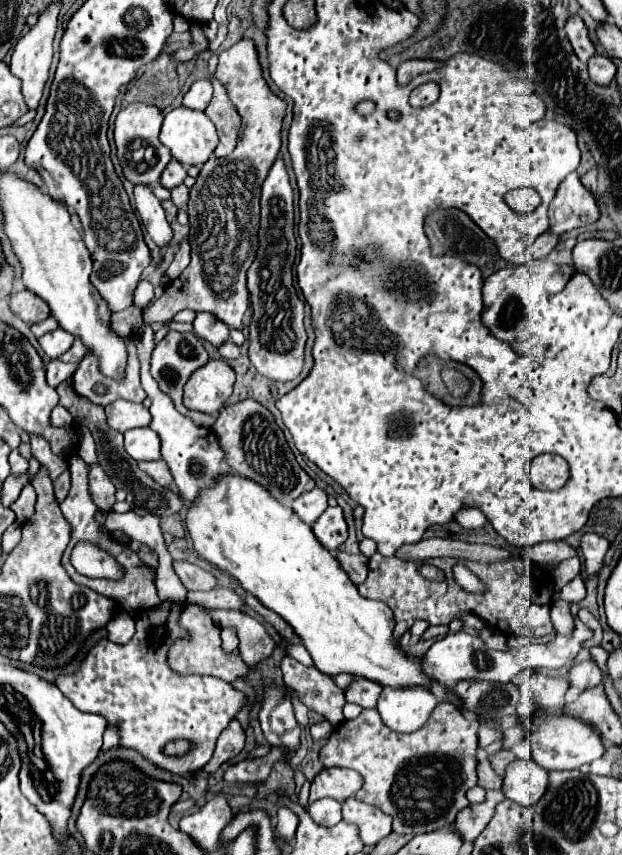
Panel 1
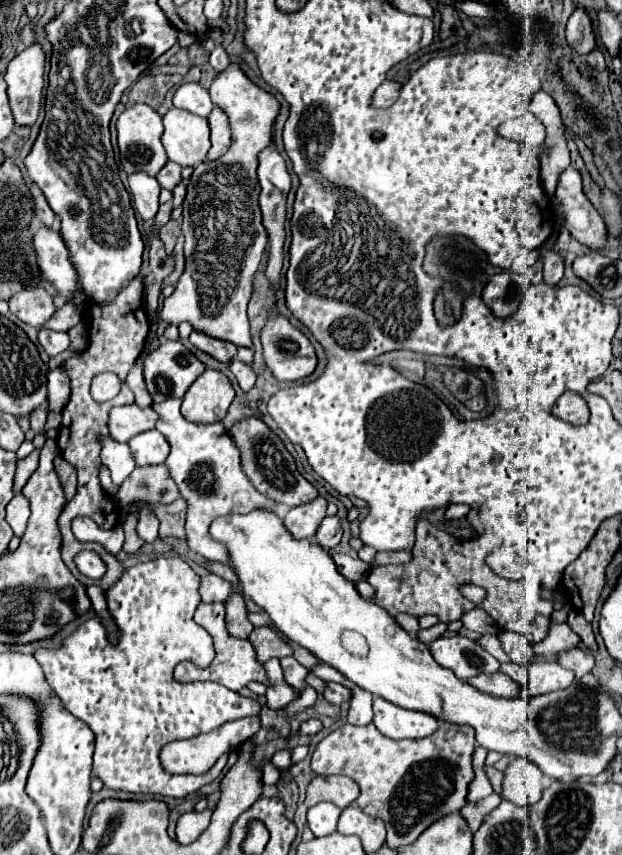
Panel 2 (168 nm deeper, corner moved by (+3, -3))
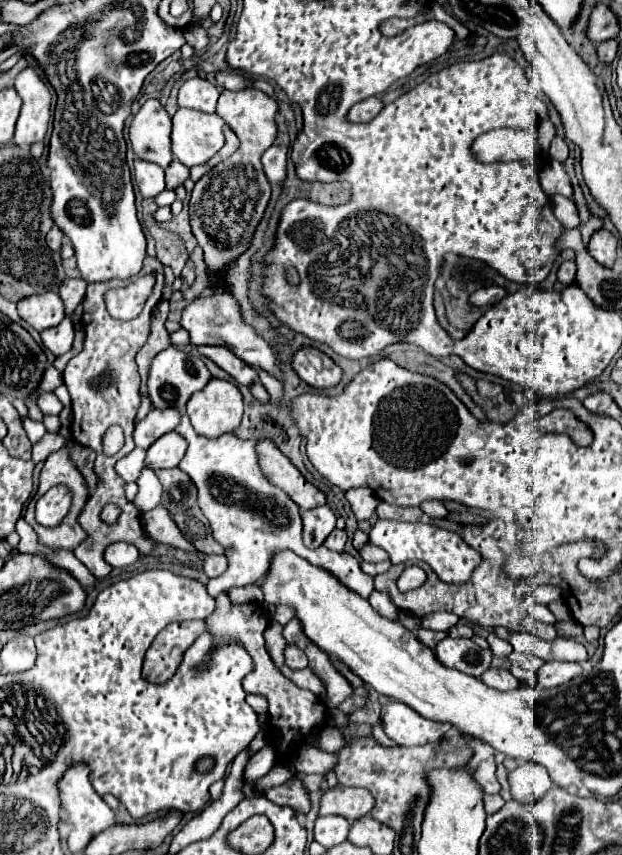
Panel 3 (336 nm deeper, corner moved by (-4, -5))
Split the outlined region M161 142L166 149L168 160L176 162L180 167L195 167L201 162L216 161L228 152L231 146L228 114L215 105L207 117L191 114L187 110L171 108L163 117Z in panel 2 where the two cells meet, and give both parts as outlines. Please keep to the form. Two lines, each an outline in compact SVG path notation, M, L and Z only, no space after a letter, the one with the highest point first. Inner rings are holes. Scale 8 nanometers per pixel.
M213 105L210 115L207 116L211 130L211 147L207 161L216 161L223 156L231 146L231 129L228 114L222 108Z
M171 108L163 117L161 142L168 160L176 162L180 167L195 167L207 161L211 147L211 130L207 117Z

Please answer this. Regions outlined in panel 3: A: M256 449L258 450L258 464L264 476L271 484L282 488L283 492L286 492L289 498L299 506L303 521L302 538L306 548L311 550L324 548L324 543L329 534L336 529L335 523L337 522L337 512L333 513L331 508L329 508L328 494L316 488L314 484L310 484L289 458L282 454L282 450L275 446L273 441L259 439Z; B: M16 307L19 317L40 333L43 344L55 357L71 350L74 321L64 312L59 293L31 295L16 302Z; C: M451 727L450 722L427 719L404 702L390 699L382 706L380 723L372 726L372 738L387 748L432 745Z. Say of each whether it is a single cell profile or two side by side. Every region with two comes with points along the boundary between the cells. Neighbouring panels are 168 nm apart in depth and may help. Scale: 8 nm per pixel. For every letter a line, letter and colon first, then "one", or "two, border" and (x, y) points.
A: two, border (327, 502), (313, 507), (300, 511)
B: two, border (67, 316), (57, 324), (43, 329), (40, 333)
C: two, border (380, 722), (383, 731), (398, 744)

